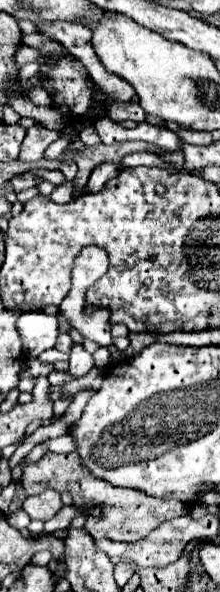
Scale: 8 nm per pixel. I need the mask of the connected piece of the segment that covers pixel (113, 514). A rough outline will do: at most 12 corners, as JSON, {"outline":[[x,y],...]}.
{"outline":[[45,453],[23,469],[27,495],[71,491],[101,503],[95,541],[137,541],[187,515],[181,501],[93,479],[77,455]]}

